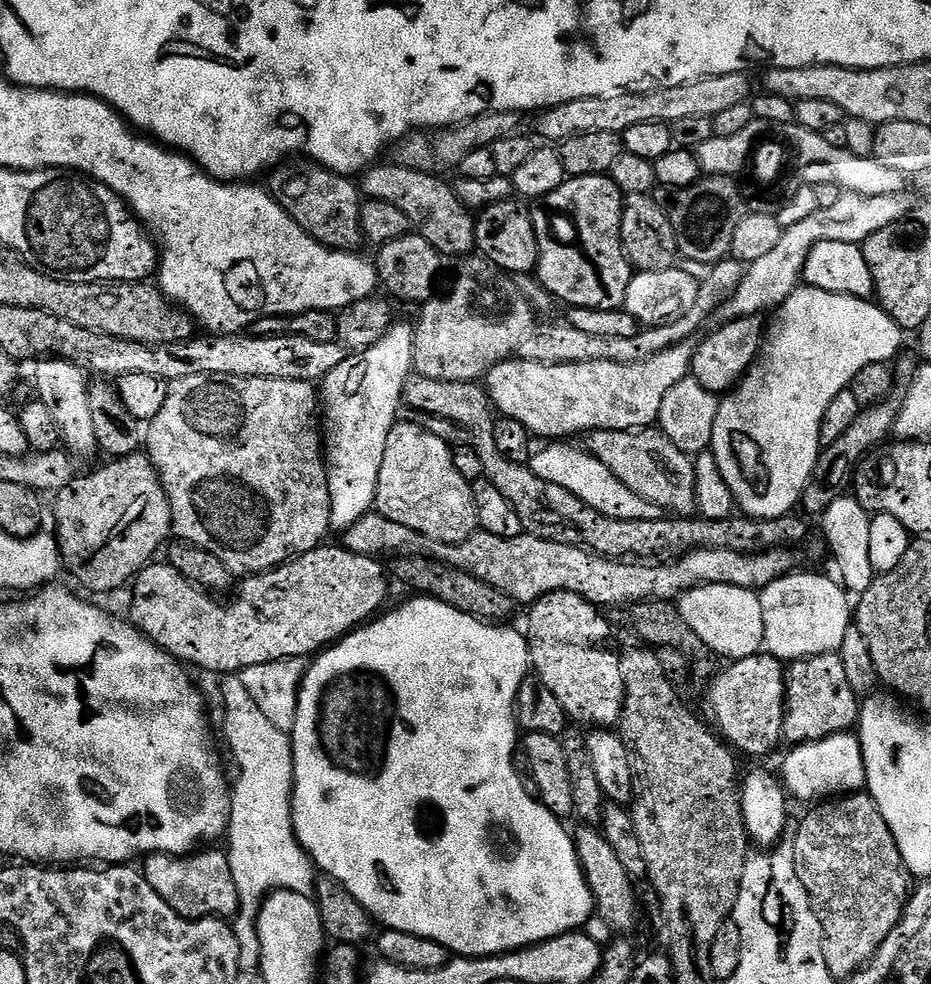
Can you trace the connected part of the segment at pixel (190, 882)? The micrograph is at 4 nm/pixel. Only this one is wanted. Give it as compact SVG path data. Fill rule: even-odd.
M212 846L186 856L167 856L157 852L145 859L142 871L146 882L174 914L187 920L231 921L240 911L238 886L234 886L234 874L230 874L227 851Z

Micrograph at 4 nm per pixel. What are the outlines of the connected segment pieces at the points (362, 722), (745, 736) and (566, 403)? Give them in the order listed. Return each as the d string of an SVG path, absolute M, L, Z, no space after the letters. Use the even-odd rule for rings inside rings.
M412 598L412 599L416 599L416 600L412 600L412 601L410 601L410 602L409 602L409 604L404 604L404 605L402 605L402 606L401 606L401 608L396 608L396 609L394 609L394 610L393 610L393 612L392 612L392 613L390 613L390 614L389 614L389 616L384 616L384 615L381 615L381 616L380 616L380 617L379 617L379 618L376 618L376 619L373 619L373 620L372 620L372 621L371 621L371 622L368 622L368 623L365 623L365 624L364 624L364 625L363 625L363 626L361 626L361 627L359 627L359 628L357 628L357 629L356 629L356 631L354 631L354 632L350 632L350 633L348 633L348 635L347 635L347 636L345 636L345 637L344 637L344 639L342 639L342 640L337 640L337 641L336 641L336 643L335 643L335 644L333 644L333 645L331 645L331 646L329 646L329 647L327 647L327 648L325 648L325 649L323 649L323 651L321 651L321 652L320 652L320 653L319 653L319 655L317 655L317 656L316 656L316 657L315 657L315 659L313 659L313 660L312 660L312 661L311 661L311 664L310 664L310 665L309 665L309 667L308 667L308 672L307 672L307 673L305 673L305 675L304 675L304 678L303 678L303 680L302 680L302 682L301 682L301 684L300 684L300 693L299 693L299 694L298 694L298 706L297 706L297 717L296 717L296 719L295 719L295 721L294 721L294 728L293 728L293 730L292 730L292 732L291 732L291 733L290 733L290 735L291 735L291 738L292 738L292 757L293 757L293 758L294 758L294 778L293 778L293 779L292 779L292 825L293 825L293 826L294 826L294 830L295 830L295 831L296 831L296 840L297 840L297 842L298 842L298 843L300 843L300 845L301 845L301 846L302 846L302 847L304 847L304 849L305 849L305 850L306 850L306 851L308 851L308 856L309 856L309 857L310 857L310 858L311 858L311 860L312 860L312 863L313 863L313 864L315 864L315 865L316 865L316 867L317 867L317 869L319 869L319 871L320 871L320 872L321 872L321 873L323 873L323 875L324 875L324 876L325 876L325 877L328 877L328 878L331 878L331 879L333 879L333 880L335 880L335 881L336 881L336 883L337 883L337 884L341 884L341 886L343 886L343 887L344 887L344 888L345 888L345 890L347 890L347 892L349 892L349 893L350 893L350 894L354 894L354 898L358 898L358 902L359 902L359 903L360 903L360 904L361 904L361 905L362 905L362 906L363 906L363 907L364 907L364 908L365 908L365 910L367 910L367 911L368 911L368 913L370 913L370 914L371 914L371 916L372 916L372 918L373 918L373 921L376 921L376 922L379 922L379 923L380 923L380 920L381 920L381 922L382 922L382 923L384 923L384 925L383 925L383 927L384 927L384 928L385 928L385 929L389 929L389 928L393 928L393 929L394 929L394 930L402 930L402 931L403 931L403 932L405 932L405 933L406 933L406 934L418 934L418 935L419 935L419 936L421 936L421 937L422 937L422 938L430 938L430 939L431 939L431 940L433 940L433 941L434 941L434 942L438 942L438 943L439 943L439 944L441 944L441 945L442 945L442 946L446 946L446 947L447 947L447 948L448 948L448 950L449 950L449 953L452 953L452 954L455 954L455 955L456 955L456 956L501 956L501 954L502 954L502 953L504 953L504 952L516 952L516 951L517 951L517 950L519 950L519 948L528 948L528 947L530 947L530 945L531 945L531 944L541 944L541 942L543 942L543 941L544 941L544 940L549 940L549 939L550 939L550 938L554 938L554 937L555 937L555 936L561 936L561 935L562 935L562 934L566 934L566 933L567 933L567 932L575 932L575 931L577 931L577 930L580 930L580 929L583 929L583 928L584 928L584 927L585 927L585 925L584 925L584 923L586 923L586 922L587 922L587 920L588 920L588 919L590 919L590 918L591 918L591 916L594 916L594 901L593 901L593 899L592 899L592 890L591 890L591 888L590 888L590 886L589 886L589 885L588 885L588 880L587 880L587 879L586 879L586 878L585 878L585 876L584 876L584 867L583 867L583 866L582 866L582 865L581 865L581 864L580 864L580 859L579 859L579 858L578 858L578 854L577 854L577 853L576 853L576 842L575 842L575 839L574 839L574 836L573 836L573 833L572 833L572 832L571 832L571 831L570 831L570 832L569 832L569 833L568 833L568 832L567 832L567 830L566 830L566 829L564 829L564 828L563 828L563 826L562 826L562 825L560 825L560 824L563 824L563 823L562 823L562 820L561 820L561 817L558 817L558 816L554 816L554 815L552 815L552 811L551 811L551 810L550 810L550 809L549 809L549 808L548 808L548 807L547 807L547 806L546 806L546 805L544 805L544 804L541 804L541 803L540 803L540 801L539 801L539 799L537 799L537 797L536 797L536 796L535 796L535 795L533 795L533 793L532 793L532 792L531 792L531 791L530 791L530 788L529 788L529 785L528 785L528 784L527 784L527 783L526 783L526 780L525 780L525 784L526 784L526 785L524 785L524 780L523 780L523 778L522 778L522 777L520 777L520 772L519 772L519 770L518 770L518 769L516 769L516 756L517 756L517 760L518 760L518 736L517 736L517 740L516 740L516 732L517 732L517 733L518 733L518 725L517 725L517 722L516 722L516 699L517 699L517 698L518 698L518 690L519 690L519 689L520 689L520 687L521 687L521 686L522 686L522 682L523 682L523 681L524 681L524 680L526 680L526 679L529 679L529 676L530 676L530 657L529 657L529 654L528 654L528 641L527 641L527 639L526 639L526 636L525 636L525 633L524 633L524 632L523 632L523 631L520 631L520 632L515 632L515 630L514 630L514 629L512 629L512 628L504 628L504 627L508 627L508 626L501 626L501 625L500 625L500 624L499 624L499 623L496 623L496 622L485 622L485 621L483 621L483 620L475 620L475 618L474 618L474 617L473 617L473 616L467 616L467 615L466 615L466 614L462 614L462 613L461 613L461 612L459 612L459 611L458 611L458 610L454 610L454 609L453 609L453 608L452 608L452 607L450 607L450 605L448 605L448 604L443 604L443 602L441 602L441 601L440 601L440 600L433 600L433 599L431 599L431 598ZM427 804L433 804L433 806L434 806L434 807L436 807L436 808L437 808L437 810L438 810L438 811L440 811L440 816L441 816L441 818L442 818L442 819L444 819L444 825L442 825L442 826L441 826L441 828L440 828L440 833L438 833L438 834L437 834L437 836L432 836L432 837L428 837L428 836L423 836L423 834L422 834L422 833L420 833L420 808L424 808L424 807L426 807L426 806L427 806Z
M757 654L750 658L731 661L727 667L725 672L723 669L716 679L711 681L706 692L708 708L712 711L713 718L716 719L715 731L737 753L745 752L748 756L768 756L776 747L781 747L784 735L784 701L788 695L785 665L777 656Z
M691 343L675 344L662 350L662 354L633 364L605 360L539 364L513 358L488 371L486 391L501 417L522 422L533 437L545 436L548 442L564 442L567 436L580 438L602 430L635 432L659 421L666 394L678 382L689 379L693 351Z

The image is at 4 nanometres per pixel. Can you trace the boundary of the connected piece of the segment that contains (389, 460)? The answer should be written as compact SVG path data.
M411 422L393 424L386 438L374 508L390 522L410 526L410 530L437 544L466 542L478 531L472 486L458 474L452 448L433 432Z

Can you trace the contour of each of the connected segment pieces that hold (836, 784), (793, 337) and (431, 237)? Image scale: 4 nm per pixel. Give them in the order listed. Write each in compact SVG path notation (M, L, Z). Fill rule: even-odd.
M843 732L837 736L824 738L822 740L809 740L806 744L795 745L792 752L784 760L784 776L782 784L787 795L794 801L812 800L811 802L824 802L829 798L840 798L845 794L856 794L867 785L866 766L864 765L864 755L860 749L860 737L856 734Z
M801 286L790 294L790 298L786 298L784 304L775 309L772 318L772 324L770 320L766 328L766 343L763 345L756 363L748 369L739 385L720 401L718 418L714 418L714 438L710 449L718 462L718 470L722 470L722 478L726 478L726 486L730 486L730 490L734 494L737 509L743 515L750 516L754 520L773 520L779 516L789 515L795 509L792 507L795 504L797 507L801 503L804 488L813 479L816 471L816 460L822 451L820 427L822 426L822 414L826 414L826 406L830 406L830 402L834 402L836 395L845 391L851 385L853 378L858 374L858 370L862 370L862 366L891 361L901 351L899 348L902 329L881 310L879 304L871 299L859 300L856 296L843 296L826 290Z
M395 162L377 163L363 173L362 192L367 199L378 202L390 202L390 206L398 206L406 218L410 218L413 229L434 250L438 250L441 257L464 256L476 247L476 216L473 209L458 198L455 187L447 179L430 174L422 174L418 170L401 168Z

